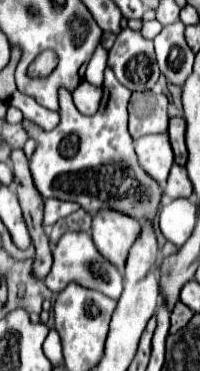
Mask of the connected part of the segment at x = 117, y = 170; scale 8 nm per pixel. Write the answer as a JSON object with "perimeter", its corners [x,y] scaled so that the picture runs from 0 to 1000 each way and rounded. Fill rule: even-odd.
{"perimeter":[[[535,181],[515,248],[495,296],[465,313],[425,313],[375,296],[355,251],[325,237],[295,243],[305,329],[245,356],[115,323],[145,367],[185,377],[185,404],[155,420],[175,501],[205,512],[215,534],[275,528],[295,539],[385,544],[455,582],[545,561],[685,593],[765,593],[815,512],[745,469],[725,469],[665,404],[665,372],[635,350],[635,280],[655,243],[595,226],[560,186]]]}

